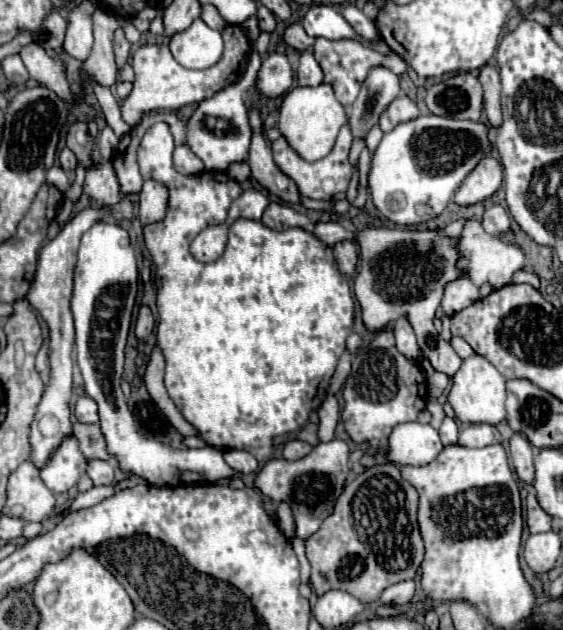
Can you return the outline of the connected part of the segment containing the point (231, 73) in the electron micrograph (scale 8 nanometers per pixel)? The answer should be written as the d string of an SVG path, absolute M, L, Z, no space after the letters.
M229 25L223 31L223 41L225 41L225 51L223 51L221 61L209 69L203 69L203 71L193 71L193 69L181 67L173 59L167 45L143 45L143 47L139 47L131 59L131 65L135 69L133 91L129 93L127 99L121 101L123 121L127 121L133 127L141 121L141 117L145 113L161 111L161 109L173 111L173 109L179 109L179 107L189 105L189 103L199 103L207 97L213 97L217 91L225 89L227 85L239 81L239 77L245 71L249 51L251 51L247 35L243 33L243 29L239 25Z

